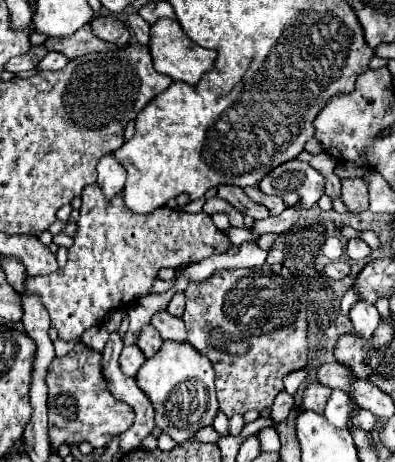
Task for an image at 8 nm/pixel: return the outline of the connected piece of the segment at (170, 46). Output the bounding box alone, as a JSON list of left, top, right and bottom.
[149,18,217,84]

